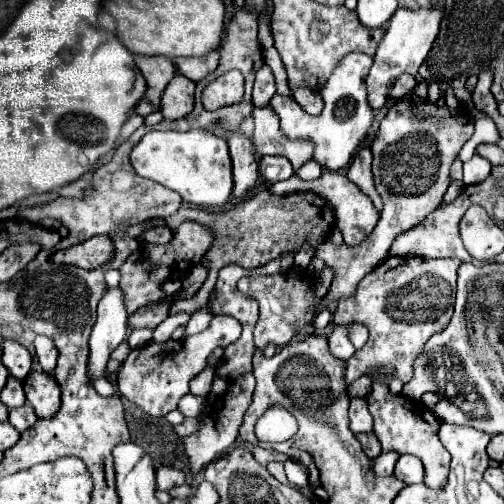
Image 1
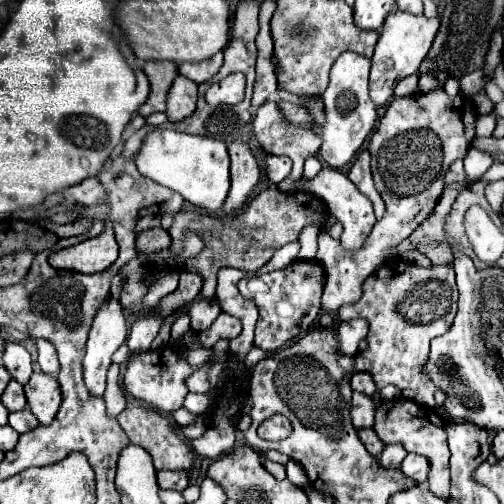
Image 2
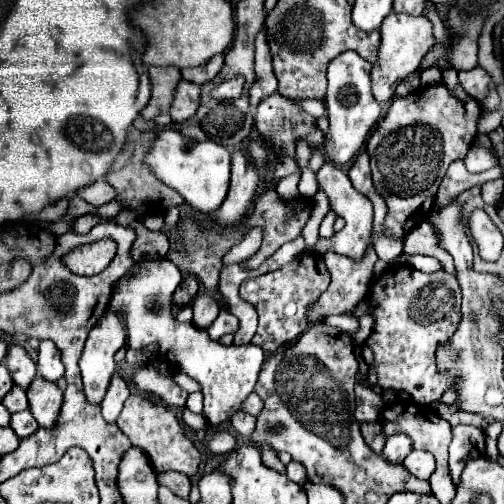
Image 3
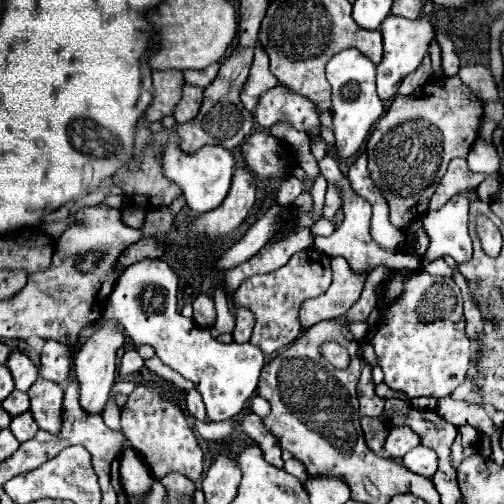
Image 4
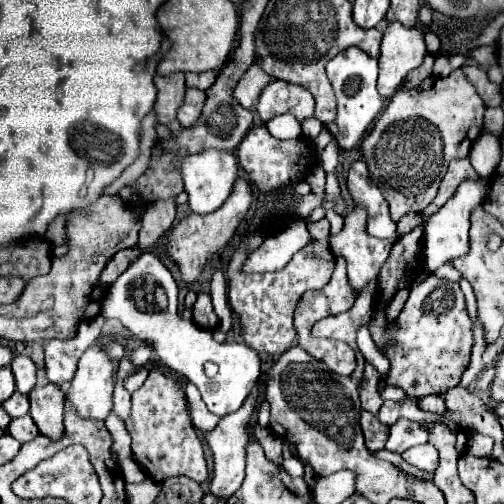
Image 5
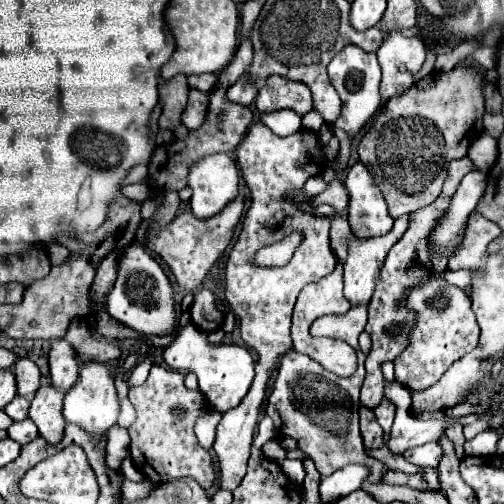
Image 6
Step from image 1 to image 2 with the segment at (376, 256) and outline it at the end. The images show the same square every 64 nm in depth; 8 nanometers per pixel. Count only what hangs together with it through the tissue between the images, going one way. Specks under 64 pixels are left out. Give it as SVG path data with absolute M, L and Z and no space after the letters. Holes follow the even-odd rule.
M444 90L392 100L368 146L372 154L372 176L386 204L386 212L356 252L340 248L338 240L328 236L328 232L320 232L316 260L326 270L324 310L336 312L342 304L356 302L362 294L364 278L382 266L388 248L398 246L400 240L408 238L434 212L444 190L444 174L454 160L466 156L468 144L474 140L474 120L476 112L472 102L468 98L450 100Z

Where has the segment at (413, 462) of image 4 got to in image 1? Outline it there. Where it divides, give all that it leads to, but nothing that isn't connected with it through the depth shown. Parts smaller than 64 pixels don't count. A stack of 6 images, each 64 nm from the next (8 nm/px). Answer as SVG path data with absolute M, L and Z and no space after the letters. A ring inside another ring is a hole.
M400 456L394 468L394 476L402 480L404 484L416 484L424 480L424 468L422 462L416 456Z

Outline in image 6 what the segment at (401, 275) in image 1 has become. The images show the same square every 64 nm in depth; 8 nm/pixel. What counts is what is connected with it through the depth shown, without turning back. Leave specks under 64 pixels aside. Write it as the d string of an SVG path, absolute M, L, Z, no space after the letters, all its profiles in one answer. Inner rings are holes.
M438 276L412 290L406 308L414 314L414 324L408 334L408 346L394 360L394 380L412 392L422 392L436 384L456 360L476 348L480 328L470 308L470 298Z

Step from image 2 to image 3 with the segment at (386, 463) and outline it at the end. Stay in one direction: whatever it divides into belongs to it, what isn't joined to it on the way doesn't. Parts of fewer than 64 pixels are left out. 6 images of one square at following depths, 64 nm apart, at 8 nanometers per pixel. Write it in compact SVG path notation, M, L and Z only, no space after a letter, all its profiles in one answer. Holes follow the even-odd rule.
M396 434L396 436L390 436L386 440L386 446L382 450L382 456L390 462L390 464L402 464L404 458L412 452L412 442L408 436L404 434Z

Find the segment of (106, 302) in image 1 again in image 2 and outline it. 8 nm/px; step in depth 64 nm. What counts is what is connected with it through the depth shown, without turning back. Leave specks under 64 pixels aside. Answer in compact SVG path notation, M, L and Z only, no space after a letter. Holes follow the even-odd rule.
M110 296L94 318L84 356L84 382L94 396L106 392L106 370L112 364L112 354L126 342L126 336L124 310L120 302Z

